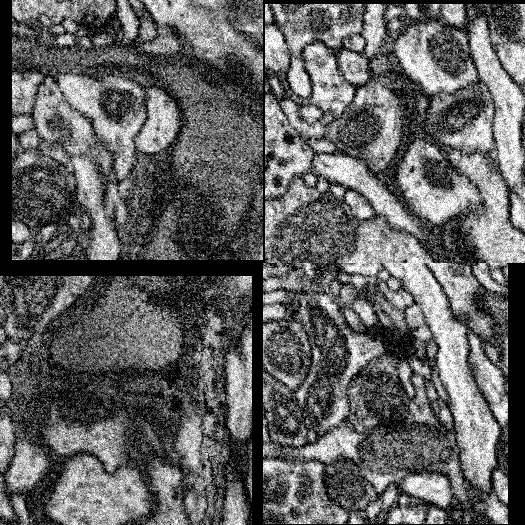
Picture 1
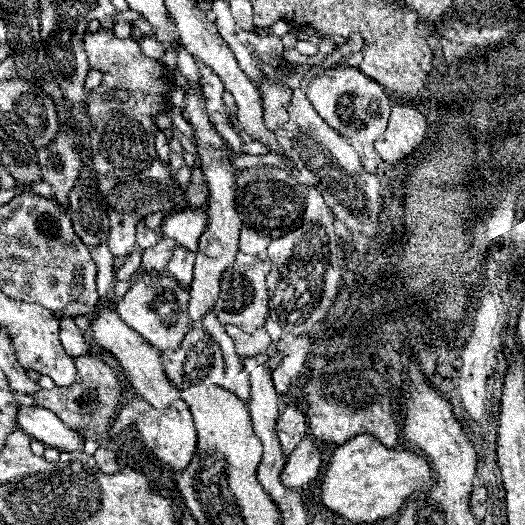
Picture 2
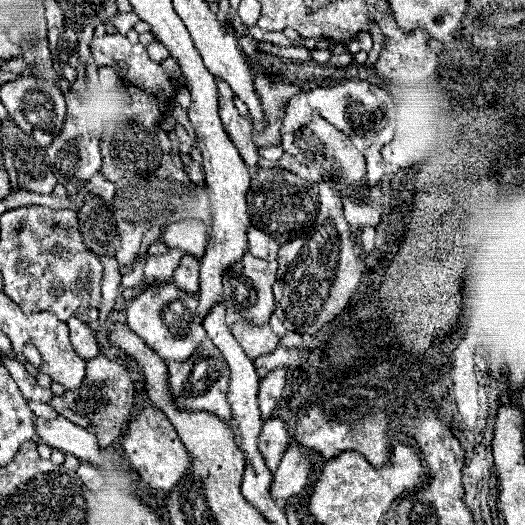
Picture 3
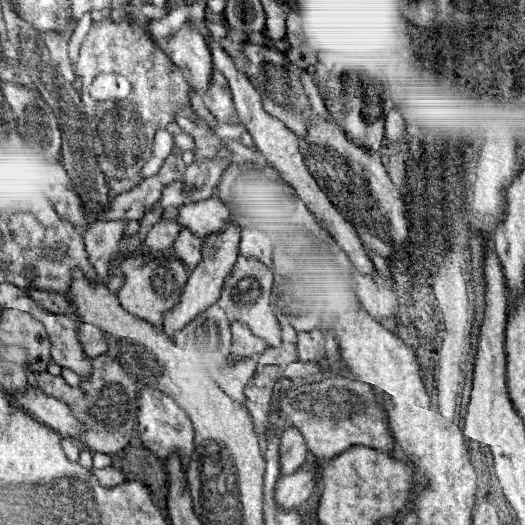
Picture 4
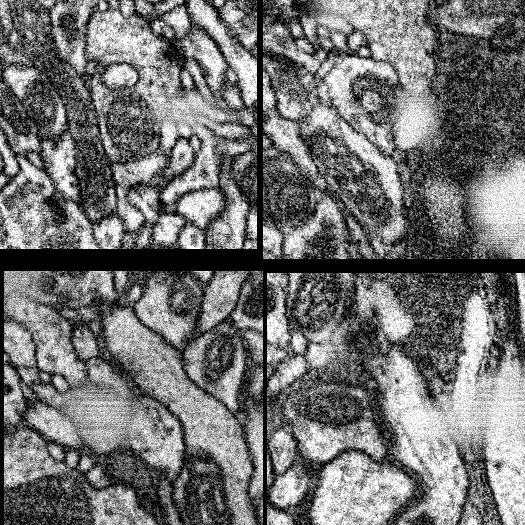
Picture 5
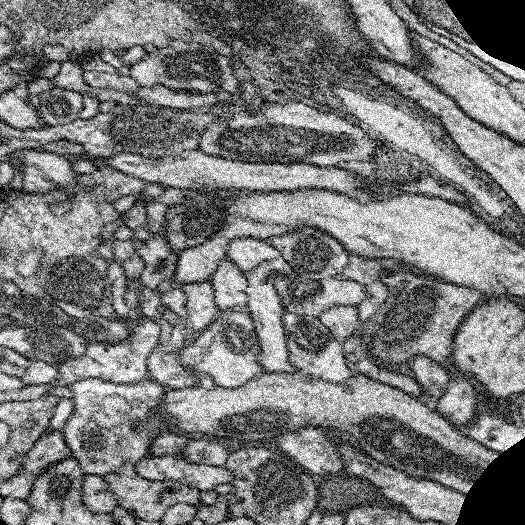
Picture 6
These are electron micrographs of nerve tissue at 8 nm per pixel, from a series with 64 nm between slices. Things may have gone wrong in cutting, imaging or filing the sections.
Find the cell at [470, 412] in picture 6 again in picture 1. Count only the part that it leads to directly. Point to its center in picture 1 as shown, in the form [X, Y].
[30, 467]

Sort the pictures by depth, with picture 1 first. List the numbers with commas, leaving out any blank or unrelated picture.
1, 3, 2, 5, 4, 6

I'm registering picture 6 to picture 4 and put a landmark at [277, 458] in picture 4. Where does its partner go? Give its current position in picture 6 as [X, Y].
[422, 385]

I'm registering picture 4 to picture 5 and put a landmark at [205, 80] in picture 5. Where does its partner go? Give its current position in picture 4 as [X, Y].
[197, 90]

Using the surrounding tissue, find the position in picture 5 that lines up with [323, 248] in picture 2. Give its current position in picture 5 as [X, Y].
[335, 238]

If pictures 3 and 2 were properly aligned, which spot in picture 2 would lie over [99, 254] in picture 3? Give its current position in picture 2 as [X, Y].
[90, 249]

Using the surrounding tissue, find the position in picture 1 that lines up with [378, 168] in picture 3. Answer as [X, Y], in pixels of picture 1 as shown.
[130, 154]

